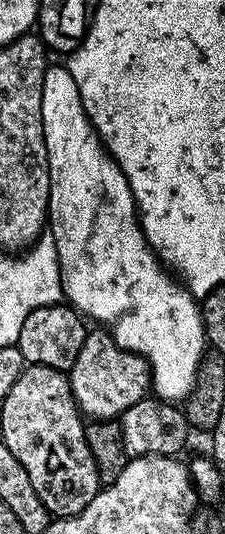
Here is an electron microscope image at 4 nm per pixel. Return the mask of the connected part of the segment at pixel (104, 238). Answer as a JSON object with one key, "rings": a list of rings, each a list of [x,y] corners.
{"rings":[[[46,66],[43,73],[43,101],[41,102],[41,112],[43,113],[43,137],[47,145],[47,165],[49,166],[49,213],[47,216],[47,231],[52,235],[57,250],[57,260],[61,266],[61,290],[68,306],[80,313],[86,320],[92,321],[97,325],[111,326],[113,340],[118,348],[123,351],[133,351],[136,355],[141,355],[149,363],[151,372],[151,391],[156,398],[162,401],[183,401],[191,393],[195,385],[197,370],[201,364],[201,356],[207,350],[207,340],[205,338],[205,323],[201,319],[201,308],[198,300],[194,299],[189,292],[170,272],[164,263],[157,258],[156,251],[149,246],[145,240],[145,235],[141,231],[141,220],[137,213],[137,202],[133,199],[131,185],[127,185],[127,177],[119,165],[109,156],[109,151],[101,144],[101,138],[97,136],[97,131],[91,125],[87,113],[83,109],[83,101],[79,93],[79,85],[75,85],[75,77],[71,77],[68,66],[53,67]]]}

